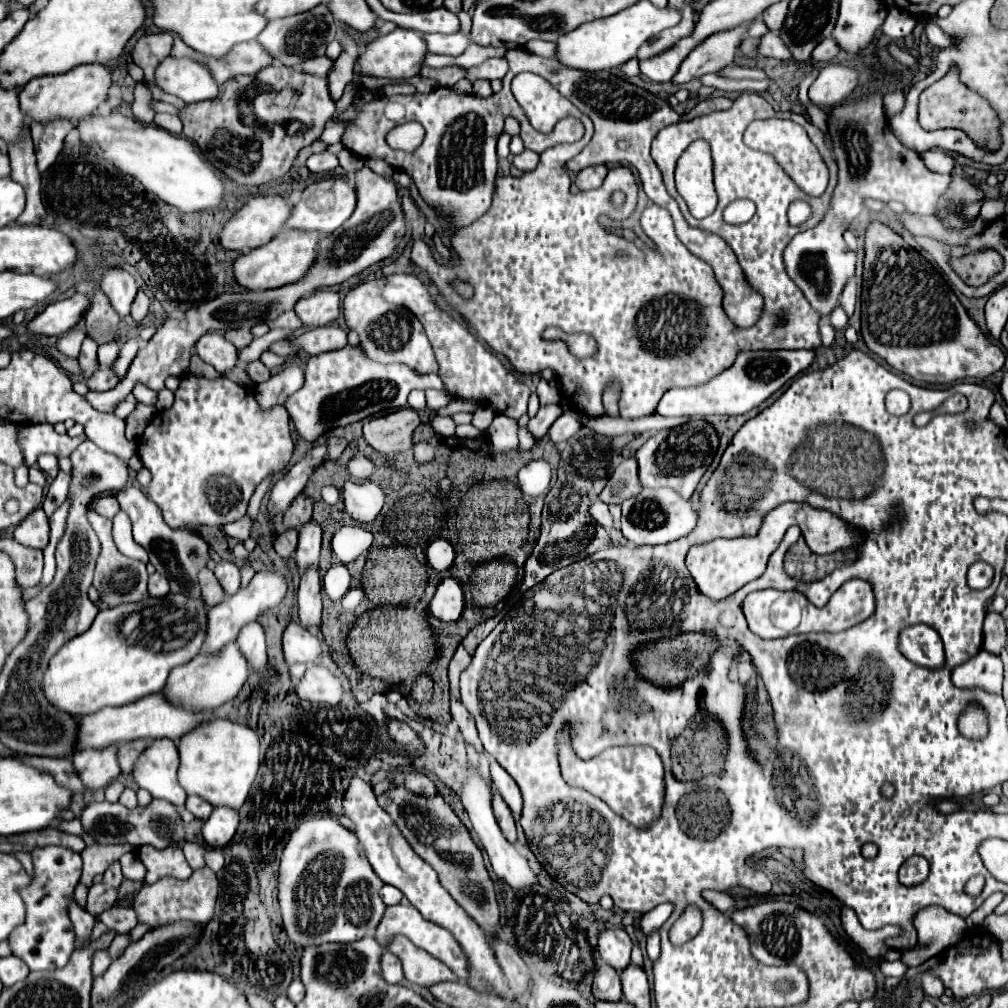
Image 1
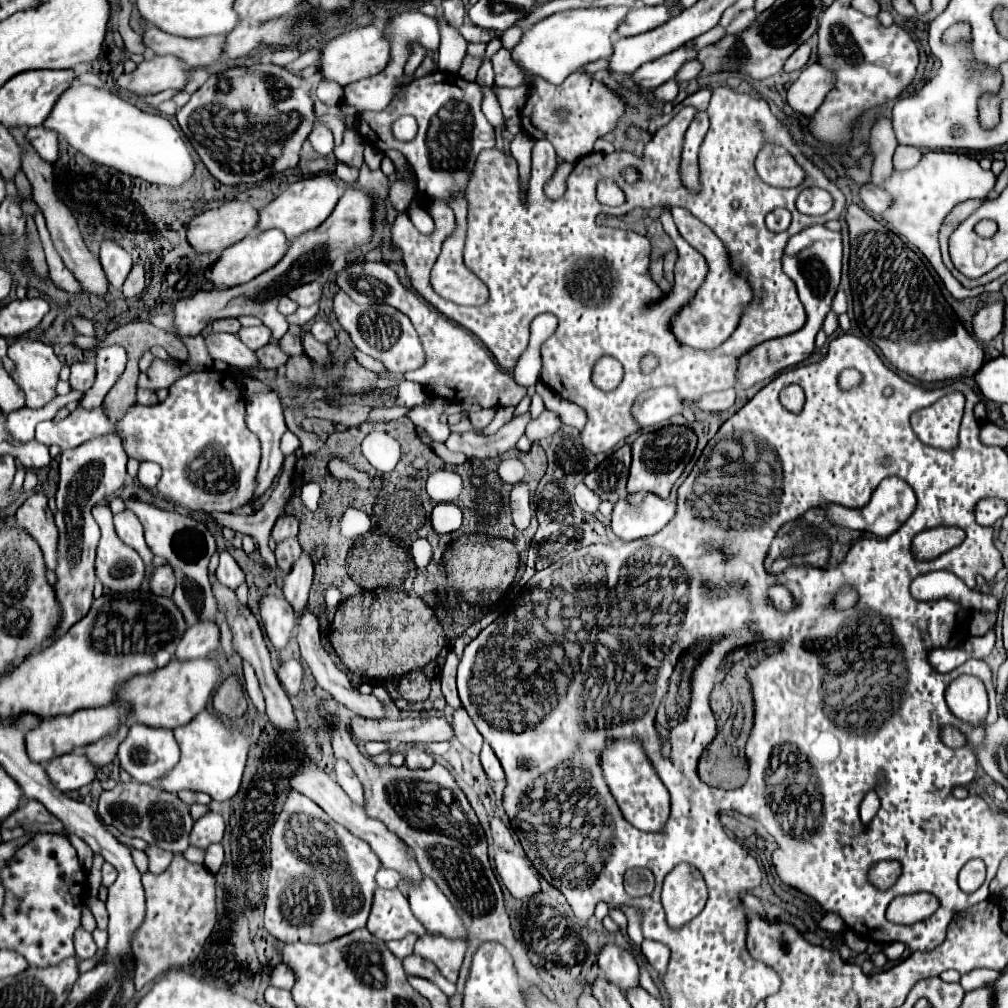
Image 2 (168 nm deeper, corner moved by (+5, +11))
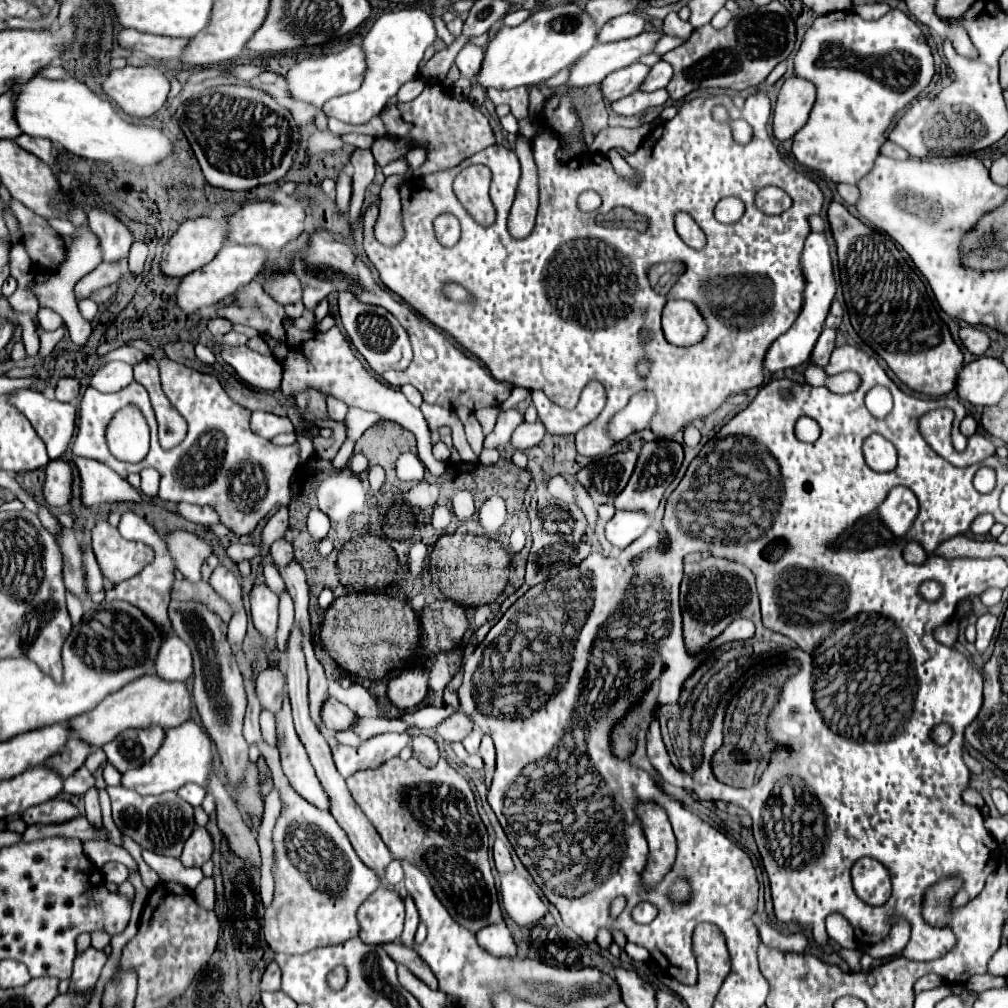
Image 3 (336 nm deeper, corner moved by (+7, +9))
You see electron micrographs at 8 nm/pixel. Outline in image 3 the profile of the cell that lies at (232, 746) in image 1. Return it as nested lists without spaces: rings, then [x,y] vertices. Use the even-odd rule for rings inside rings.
[[[185,722],[177,728],[169,728],[165,734],[167,734],[165,744],[161,744],[161,750],[145,766],[139,766],[137,770],[127,770],[125,774],[121,774],[121,786],[131,788],[141,796],[151,796],[151,794],[179,790],[179,786],[187,782],[195,782],[195,784],[205,786],[207,794],[202,802],[202,808],[210,815],[215,810],[215,802],[213,802],[213,796],[208,787],[209,772],[213,768],[211,738],[195,722]]]

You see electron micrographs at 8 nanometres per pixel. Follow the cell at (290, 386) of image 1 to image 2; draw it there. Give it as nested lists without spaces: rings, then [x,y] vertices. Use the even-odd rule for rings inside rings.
[[[275,390],[259,392],[247,398],[247,426],[261,440],[261,466],[255,480],[253,498],[257,500],[273,482],[283,466],[283,454],[279,450],[279,440],[287,426],[283,420],[281,398]]]

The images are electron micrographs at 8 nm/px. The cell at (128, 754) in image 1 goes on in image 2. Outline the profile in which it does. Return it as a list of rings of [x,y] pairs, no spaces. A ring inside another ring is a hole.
[[[119,728],[117,732],[107,734],[105,738],[97,740],[95,744],[89,744],[87,746],[89,760],[95,766],[107,766],[107,764],[111,764],[115,760],[115,756],[117,756],[117,748],[125,740],[125,736],[127,736],[127,728]]]

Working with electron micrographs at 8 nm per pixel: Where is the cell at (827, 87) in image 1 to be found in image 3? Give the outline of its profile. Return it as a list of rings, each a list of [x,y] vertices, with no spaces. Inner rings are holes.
[[[787,78],[779,90],[773,110],[773,136],[779,142],[791,140],[807,122],[815,102],[815,86],[803,78]]]

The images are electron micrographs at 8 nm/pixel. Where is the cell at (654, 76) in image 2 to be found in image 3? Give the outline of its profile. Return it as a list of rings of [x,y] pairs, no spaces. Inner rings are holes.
[[[635,62],[633,66],[625,66],[625,68],[609,74],[609,78],[605,78],[605,82],[601,82],[603,98],[613,102],[623,96],[629,96],[631,92],[635,92],[641,86],[647,72],[649,72],[649,66]]]

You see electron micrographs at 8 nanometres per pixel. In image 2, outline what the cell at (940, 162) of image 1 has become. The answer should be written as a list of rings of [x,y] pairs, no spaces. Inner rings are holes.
[[[897,146],[895,156],[893,156],[893,166],[895,166],[895,170],[907,170],[907,168],[913,168],[915,164],[919,164],[921,158],[923,158],[921,148]]]

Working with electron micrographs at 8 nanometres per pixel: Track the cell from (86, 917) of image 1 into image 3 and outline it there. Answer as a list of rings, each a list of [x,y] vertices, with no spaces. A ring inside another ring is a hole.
[[[89,948],[83,954],[77,954],[71,982],[69,982],[69,992],[85,994],[85,990],[93,990],[105,962],[107,962],[107,956],[95,948]]]

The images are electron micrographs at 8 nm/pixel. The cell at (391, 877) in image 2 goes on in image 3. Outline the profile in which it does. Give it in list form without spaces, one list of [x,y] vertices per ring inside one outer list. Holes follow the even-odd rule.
[[[391,860],[391,864],[387,866],[387,880],[389,884],[399,884],[403,880],[403,868],[401,868],[401,862],[397,860]]]

